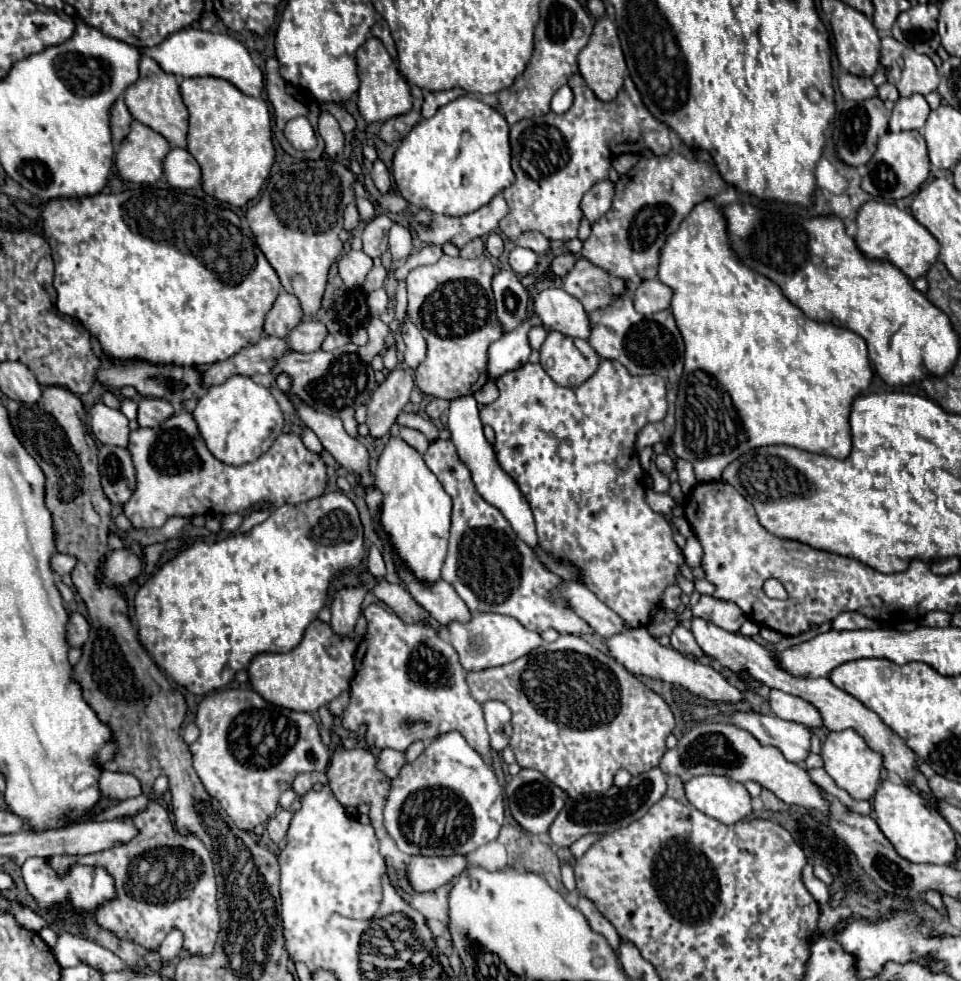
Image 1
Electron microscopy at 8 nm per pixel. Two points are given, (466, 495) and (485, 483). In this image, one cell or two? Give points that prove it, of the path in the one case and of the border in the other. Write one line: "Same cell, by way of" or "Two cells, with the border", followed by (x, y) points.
Two cells, with the border (451, 441), (457, 448), (459, 459), (469, 469), (477, 493), (489, 505), (499, 509), (514, 530)

